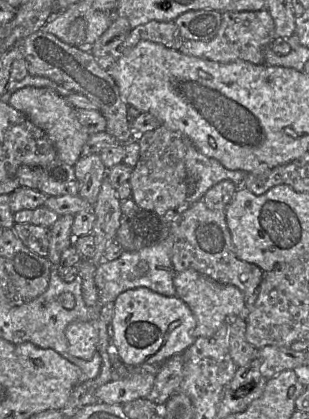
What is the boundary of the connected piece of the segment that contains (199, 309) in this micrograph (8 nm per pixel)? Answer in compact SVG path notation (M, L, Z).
M193 269L176 272L173 279L176 295L185 302L196 319L194 338L212 336L245 307L245 297L235 286L221 284Z

